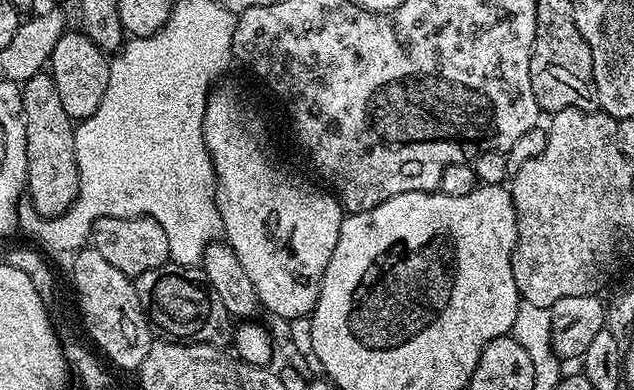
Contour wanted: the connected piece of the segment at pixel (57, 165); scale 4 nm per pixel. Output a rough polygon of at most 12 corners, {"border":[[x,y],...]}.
{"border":[[50,73],[23,88],[26,195],[42,218],[75,203],[73,119]]}

